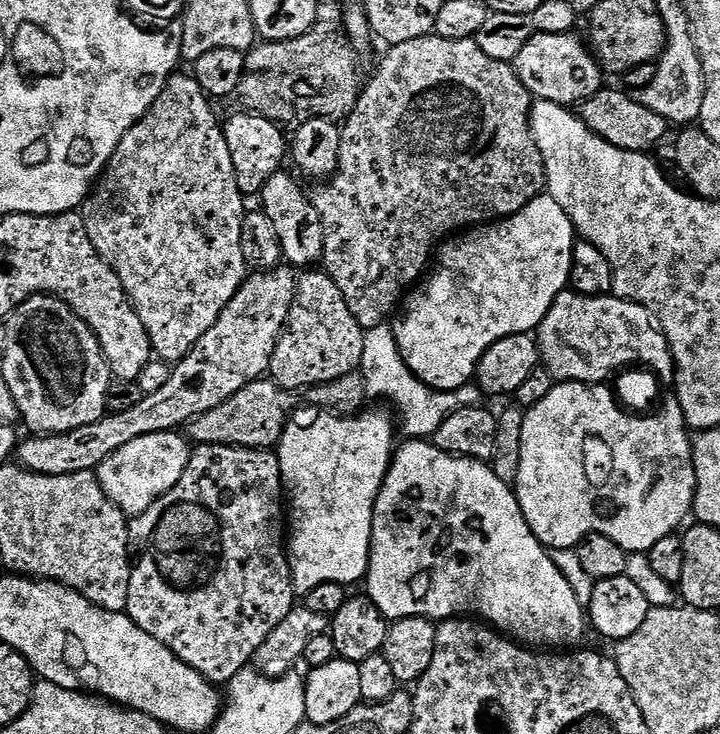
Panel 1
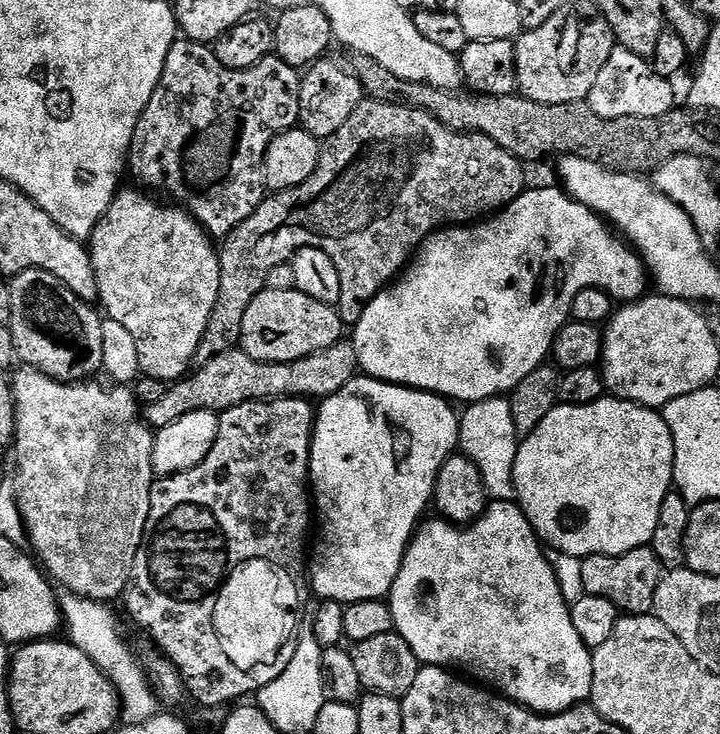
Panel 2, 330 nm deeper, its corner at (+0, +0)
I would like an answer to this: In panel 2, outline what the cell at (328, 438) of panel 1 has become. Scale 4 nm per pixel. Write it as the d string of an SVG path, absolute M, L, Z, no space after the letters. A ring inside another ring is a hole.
M363 374L357 375L356 379L352 380L346 386L342 386L342 390L338 390L338 394L333 396L323 397L322 403L319 405L316 413L316 422L312 429L312 453L308 455L308 474L310 477L310 488L314 493L314 512L318 517L318 524L320 520L320 541L316 544L316 557L311 557L310 560L310 588L320 595L321 601L333 600L342 605L350 605L354 602L366 602L367 600L384 600L385 597L391 593L394 582L398 578L398 570L402 570L402 562L404 561L404 555L408 549L408 544L416 534L418 525L425 519L426 513L424 511L430 508L430 505L434 500L434 493L436 491L436 479L438 478L438 470L442 470L442 466L448 461L449 456L453 455L457 451L460 442L460 417L457 409L455 408L445 397L437 396L434 392L421 392L419 388L406 388L402 384L390 384L386 380L374 380L371 376L365 376Z

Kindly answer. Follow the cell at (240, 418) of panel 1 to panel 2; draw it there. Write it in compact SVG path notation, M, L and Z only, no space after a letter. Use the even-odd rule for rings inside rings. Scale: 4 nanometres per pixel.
M341 342L326 350L318 350L306 358L281 364L258 362L242 350L233 350L218 354L218 358L210 358L210 362L201 365L196 371L169 383L164 397L143 409L142 416L149 428L165 428L178 422L178 418L186 418L186 414L194 414L203 408L207 412L219 414L255 400L285 400L288 396L333 396L338 394L338 390L342 390L342 386L356 379L360 372L360 363L352 343Z

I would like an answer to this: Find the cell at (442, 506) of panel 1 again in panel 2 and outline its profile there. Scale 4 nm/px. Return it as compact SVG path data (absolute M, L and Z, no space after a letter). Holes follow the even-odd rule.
M504 498L497 499L489 503L487 510L467 526L457 526L443 518L435 519L425 519L417 527L416 534L408 544L404 555L402 570L398 570L398 578L390 593L395 631L399 632L402 638L406 638L406 642L410 642L410 650L414 650L421 665L459 670L461 673L469 672L464 674L473 681L495 690L507 700L529 708L532 712L541 714L565 712L567 708L575 708L576 705L585 703L592 695L592 652L582 642L582 638L578 638L578 630L574 630L571 607L566 598L562 598L562 590L558 586L558 578L554 578L554 570L548 561L545 545L530 526L520 505Z

